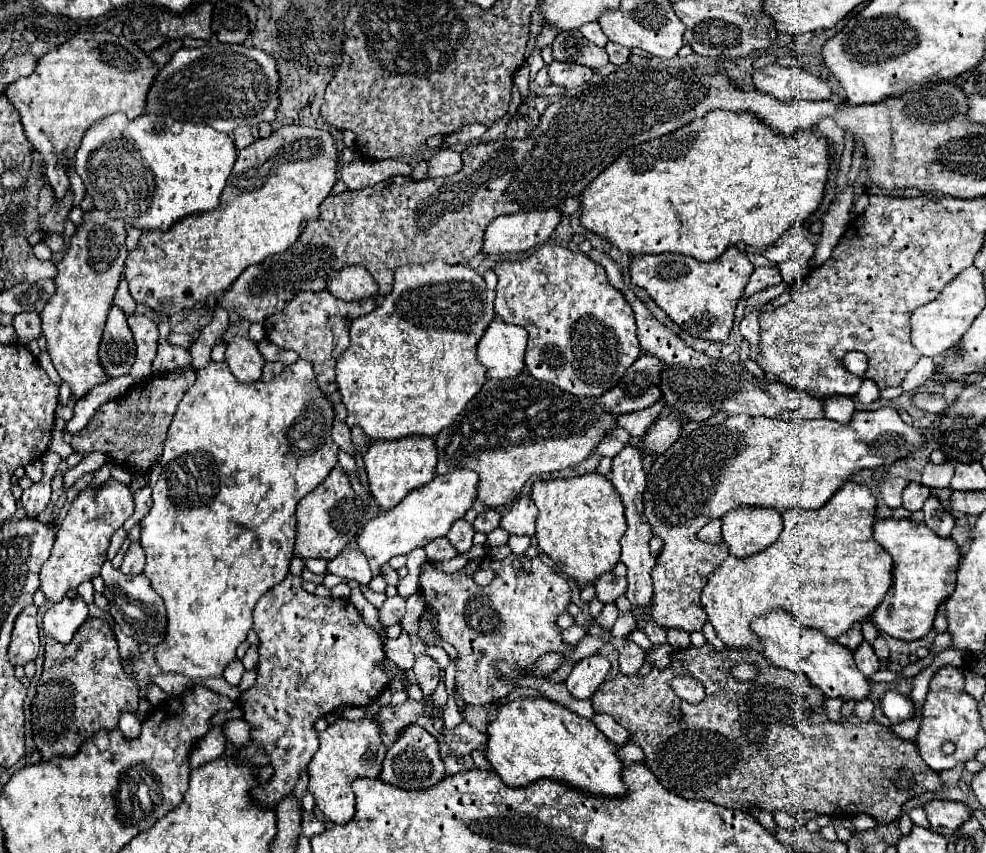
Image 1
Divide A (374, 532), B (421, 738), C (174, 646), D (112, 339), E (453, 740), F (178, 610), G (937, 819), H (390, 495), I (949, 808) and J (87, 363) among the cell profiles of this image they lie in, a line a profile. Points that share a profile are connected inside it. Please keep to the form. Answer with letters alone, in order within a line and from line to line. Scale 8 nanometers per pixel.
A
B
C F
D
E
G I
H
J

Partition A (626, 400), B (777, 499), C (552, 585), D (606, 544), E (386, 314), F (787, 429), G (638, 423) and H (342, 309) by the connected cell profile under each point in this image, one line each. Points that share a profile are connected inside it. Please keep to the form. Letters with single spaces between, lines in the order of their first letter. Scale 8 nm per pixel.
A
B F
C
D
E
G
H

